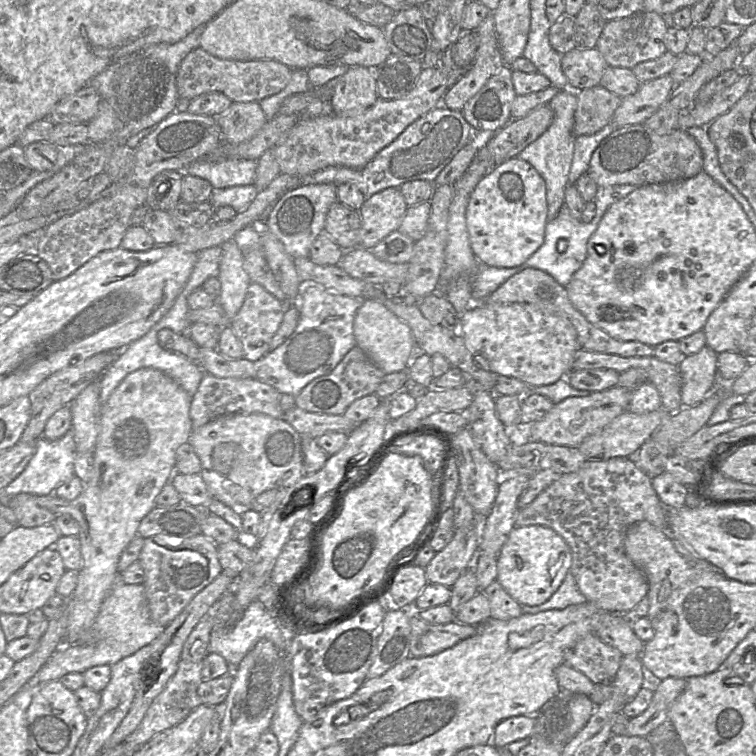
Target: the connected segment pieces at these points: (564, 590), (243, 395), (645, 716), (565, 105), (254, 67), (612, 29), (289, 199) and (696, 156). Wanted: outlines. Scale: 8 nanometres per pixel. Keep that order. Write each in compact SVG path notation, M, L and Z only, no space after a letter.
M569 570L558 590L546 602L538 606L521 605L521 609L523 613L536 614L547 610L560 610L585 602L587 599L578 589L575 578Z
M205 373L192 397L189 414L193 431L220 416L234 413L261 413L284 420L284 412L295 406L294 396L281 394L273 386L256 378L219 378Z
M680 678L656 681L650 704L642 714L629 719L623 735L646 737L668 720L668 711L685 686L686 680Z
M570 88L561 89L548 103L554 112L554 118L548 129L533 143L522 150L517 157L531 164L545 181L547 199L547 220L555 219L564 204L565 189L569 184L568 176L573 159L574 143L573 134L574 113L577 107L577 92Z
M202 48L192 50L182 60L176 86L181 101L210 92L221 92L232 102L259 102L282 91L290 81L292 69L274 60L235 61L220 59Z
M638 12L607 21L596 43L608 66L632 69L637 64L659 58L667 50L664 39L668 29L663 16L656 12Z
M306 184L287 191L274 204L264 222L264 229L275 235L293 258L309 257L315 239L324 233L326 216L337 201L337 186L334 184Z
M644 124L616 128L592 154L587 174L598 187L628 184L643 186L689 179L703 171L703 155L694 137L676 129L660 135Z

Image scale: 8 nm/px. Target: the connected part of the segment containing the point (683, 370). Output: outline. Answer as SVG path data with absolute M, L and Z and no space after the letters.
M704 346L695 354L683 356L678 367L682 377L682 407L699 404L717 387L717 353L708 346Z

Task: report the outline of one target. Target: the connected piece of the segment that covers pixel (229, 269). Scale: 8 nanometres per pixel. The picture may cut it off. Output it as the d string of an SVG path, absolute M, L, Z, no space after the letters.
M233 239L221 245L222 256L218 280L221 292L217 298L229 320L237 314L245 300L251 280L243 268L244 256Z

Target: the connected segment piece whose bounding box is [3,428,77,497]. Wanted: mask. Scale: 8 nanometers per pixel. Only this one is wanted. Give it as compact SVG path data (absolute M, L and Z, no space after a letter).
M72 428L60 439L49 441L40 437L36 451L25 469L3 490L8 496L29 493L38 496L51 495L55 489L68 482L74 475L74 459L77 453Z

